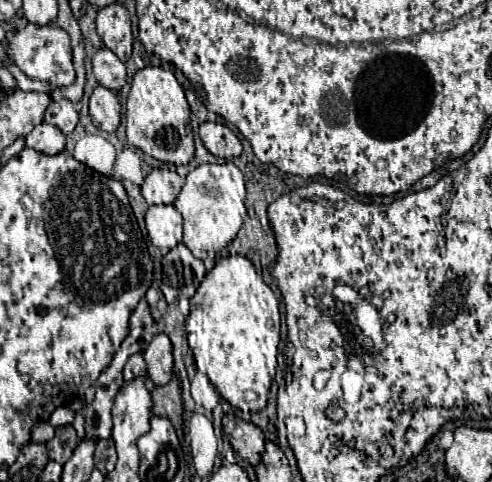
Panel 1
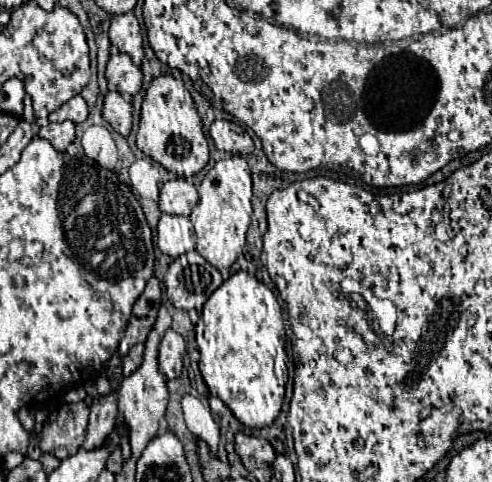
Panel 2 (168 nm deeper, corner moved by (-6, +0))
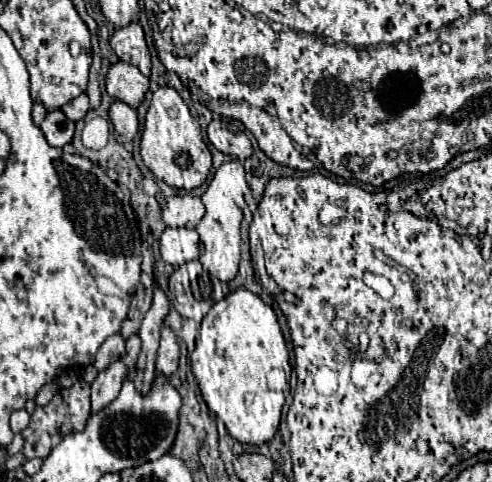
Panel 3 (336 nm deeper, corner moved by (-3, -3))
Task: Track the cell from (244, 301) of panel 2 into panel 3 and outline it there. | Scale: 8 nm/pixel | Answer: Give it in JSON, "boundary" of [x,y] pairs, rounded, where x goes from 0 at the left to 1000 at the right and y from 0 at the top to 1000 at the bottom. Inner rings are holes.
{"boundary":[[[502,598],[465,606],[421,647],[396,705],[396,726],[388,730],[388,768],[400,784],[413,830],[490,921],[535,921],[559,905],[581,832],[579,805],[587,807],[587,780],[579,776],[579,770],[593,770],[587,757],[587,730],[555,639]]]}

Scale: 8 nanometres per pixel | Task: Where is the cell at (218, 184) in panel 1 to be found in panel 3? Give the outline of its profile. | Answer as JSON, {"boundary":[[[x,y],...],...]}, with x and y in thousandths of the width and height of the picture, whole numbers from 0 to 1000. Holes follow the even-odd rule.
{"boundary":[[[470,332],[449,340],[437,353],[433,373],[425,378],[417,402],[409,407],[417,423],[417,448],[396,469],[409,498],[404,544],[413,548],[413,556],[421,556],[421,564],[437,568],[453,585],[465,585],[470,577],[478,577],[486,556],[486,527],[490,527],[486,469],[494,456],[494,432],[498,432],[498,411],[494,411],[498,390],[502,390],[502,373],[498,373],[494,340],[482,332]]]}

